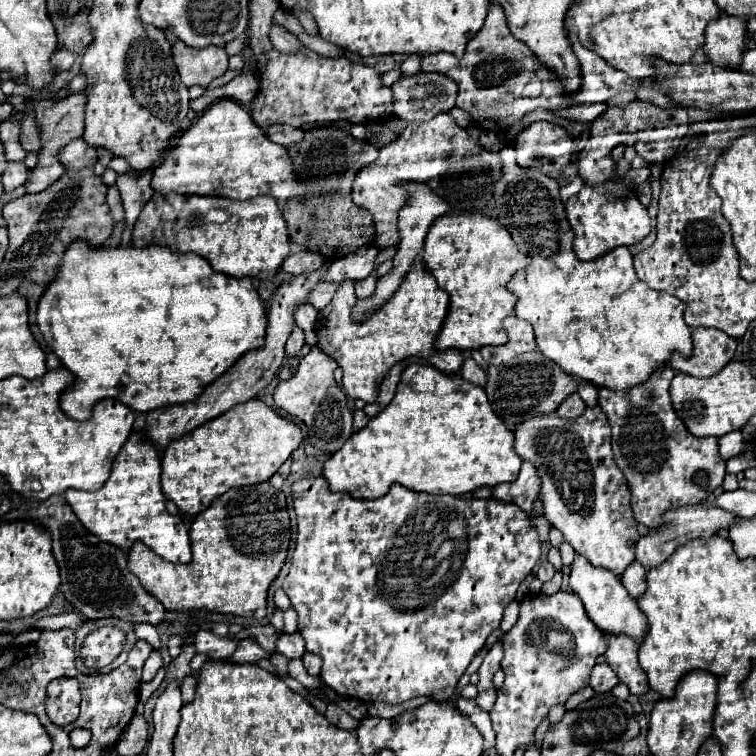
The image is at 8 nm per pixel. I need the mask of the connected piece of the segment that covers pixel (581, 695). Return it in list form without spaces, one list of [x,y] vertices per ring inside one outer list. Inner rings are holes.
[[[583,688],[583,690],[577,690],[567,702],[565,702],[565,708],[569,710],[569,708],[575,708],[575,706],[579,706],[579,704],[583,704],[583,702],[587,702],[591,696],[593,696],[595,692],[593,692],[593,688]]]

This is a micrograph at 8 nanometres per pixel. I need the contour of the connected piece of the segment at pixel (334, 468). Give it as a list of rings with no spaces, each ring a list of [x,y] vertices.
[[[413,364],[401,374],[401,386],[393,402],[369,424],[355,432],[339,452],[331,454],[325,462],[323,476],[327,478],[331,490],[349,492],[353,498],[381,498],[387,488],[401,484],[413,492],[427,494],[451,494],[461,496],[473,492],[481,486],[497,486],[503,482],[515,482],[521,458],[513,448],[513,430],[509,430],[491,410],[485,390],[481,386],[469,384],[461,376],[441,374],[433,366]]]

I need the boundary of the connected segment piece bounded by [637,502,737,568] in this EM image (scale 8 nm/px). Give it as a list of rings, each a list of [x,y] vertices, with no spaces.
[[[707,502],[695,504],[695,506],[683,506],[677,510],[669,510],[665,514],[667,526],[653,530],[649,536],[641,536],[637,542],[637,560],[645,566],[645,568],[655,568],[661,562],[665,562],[675,550],[677,546],[693,540],[693,538],[711,538],[715,532],[719,532],[721,528],[727,528],[729,524],[733,524],[737,516],[727,514],[727,510],[719,510],[717,506],[707,506]]]

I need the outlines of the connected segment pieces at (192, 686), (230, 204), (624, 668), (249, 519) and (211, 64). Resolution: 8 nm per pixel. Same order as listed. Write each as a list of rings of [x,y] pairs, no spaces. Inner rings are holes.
[[[187,676],[183,680],[183,684],[181,686],[181,697],[184,704],[193,701],[195,698],[196,683],[197,680],[193,676]]]
[[[155,194],[141,210],[133,228],[133,246],[145,248],[149,244],[169,246],[179,254],[199,254],[209,260],[213,270],[235,278],[273,278],[289,256],[287,226],[277,200],[271,196],[237,202],[207,196]],[[215,208],[227,212],[227,222],[215,224],[207,218],[207,212]]]
[[[605,634],[609,648],[605,652],[607,664],[615,670],[619,680],[629,686],[629,692],[635,696],[643,696],[649,692],[647,674],[643,674],[639,666],[639,658],[635,658],[637,642],[627,636],[611,636]]]
[[[269,482],[231,488],[221,498],[217,498],[205,512],[195,516],[191,524],[191,546],[193,546],[193,562],[191,564],[173,564],[147,550],[141,542],[137,542],[129,552],[129,570],[141,580],[141,584],[151,592],[167,610],[187,612],[191,610],[209,610],[219,614],[233,616],[251,616],[257,610],[257,620],[263,620],[267,614],[267,592],[271,582],[279,576],[291,542],[291,522],[287,512],[285,492],[273,488]]]
[[[175,42],[171,46],[171,54],[175,66],[179,70],[181,82],[185,86],[209,86],[211,80],[223,76],[227,72],[227,52],[221,46],[205,46],[205,48],[189,48],[183,42]]]

